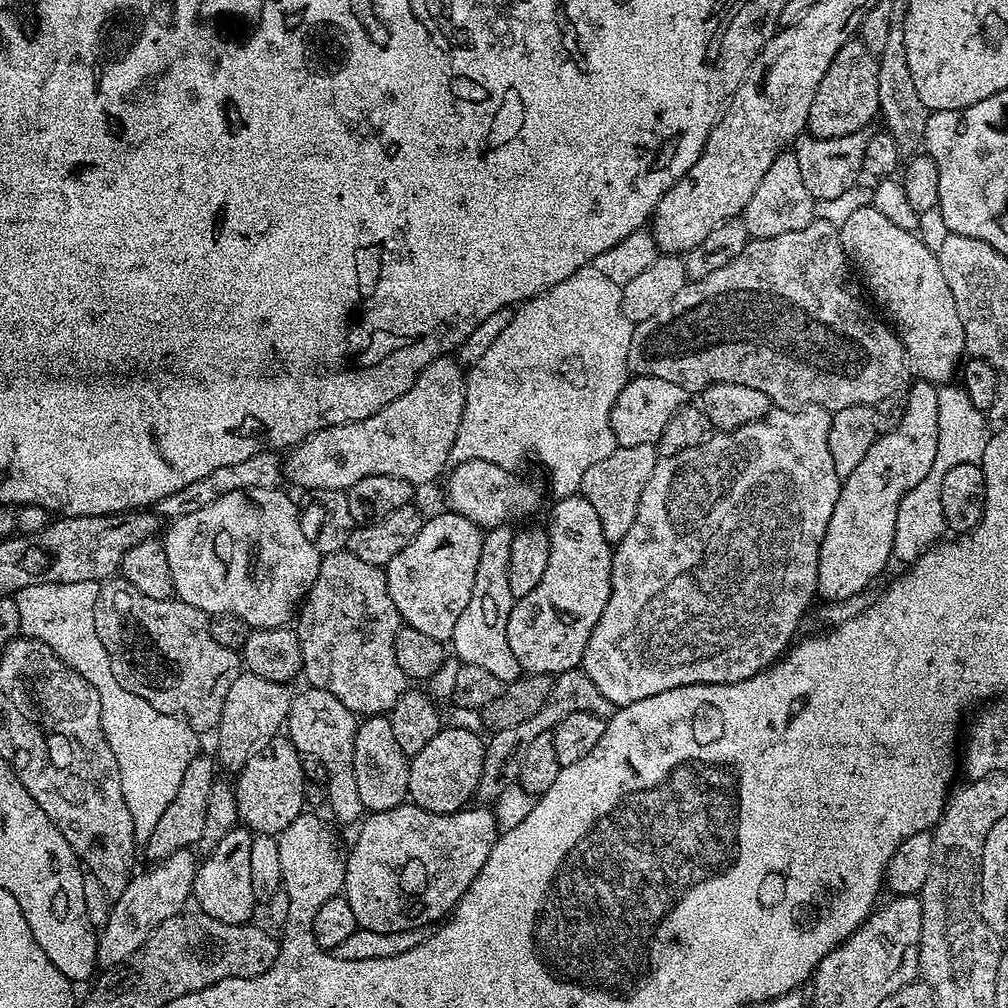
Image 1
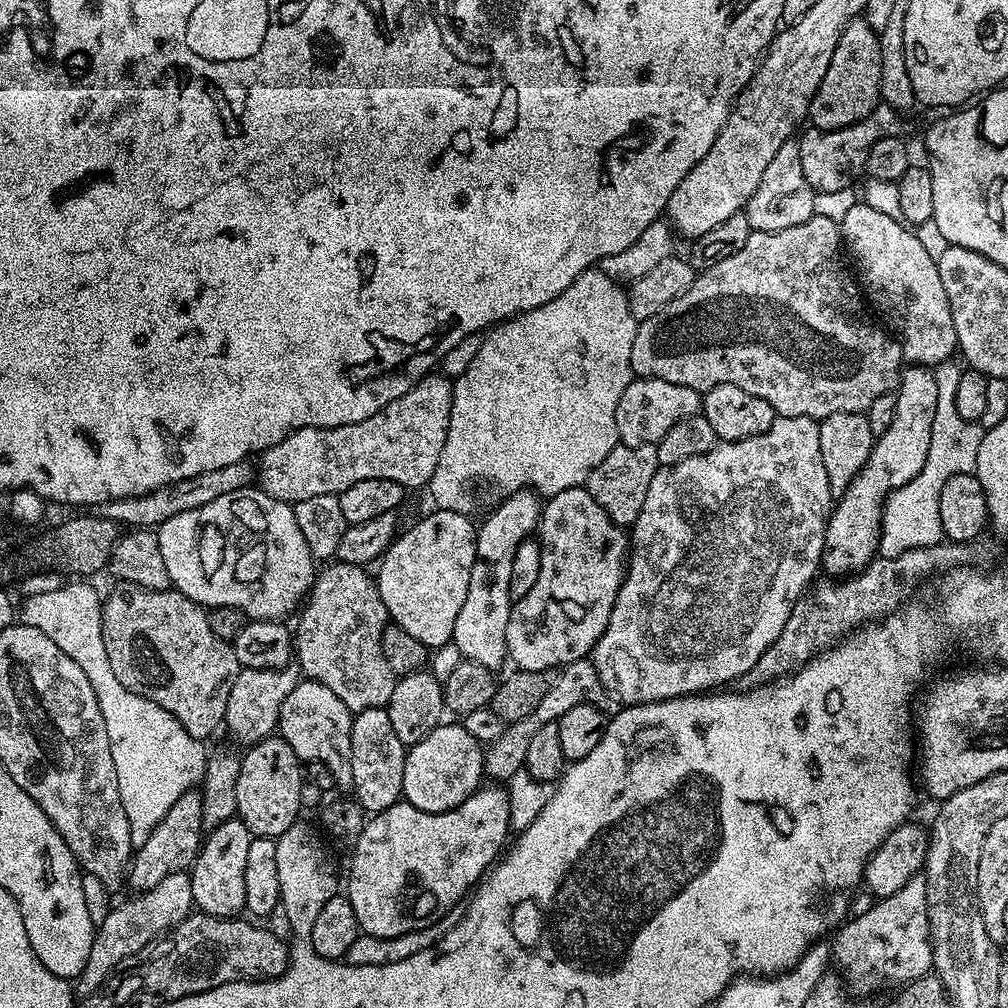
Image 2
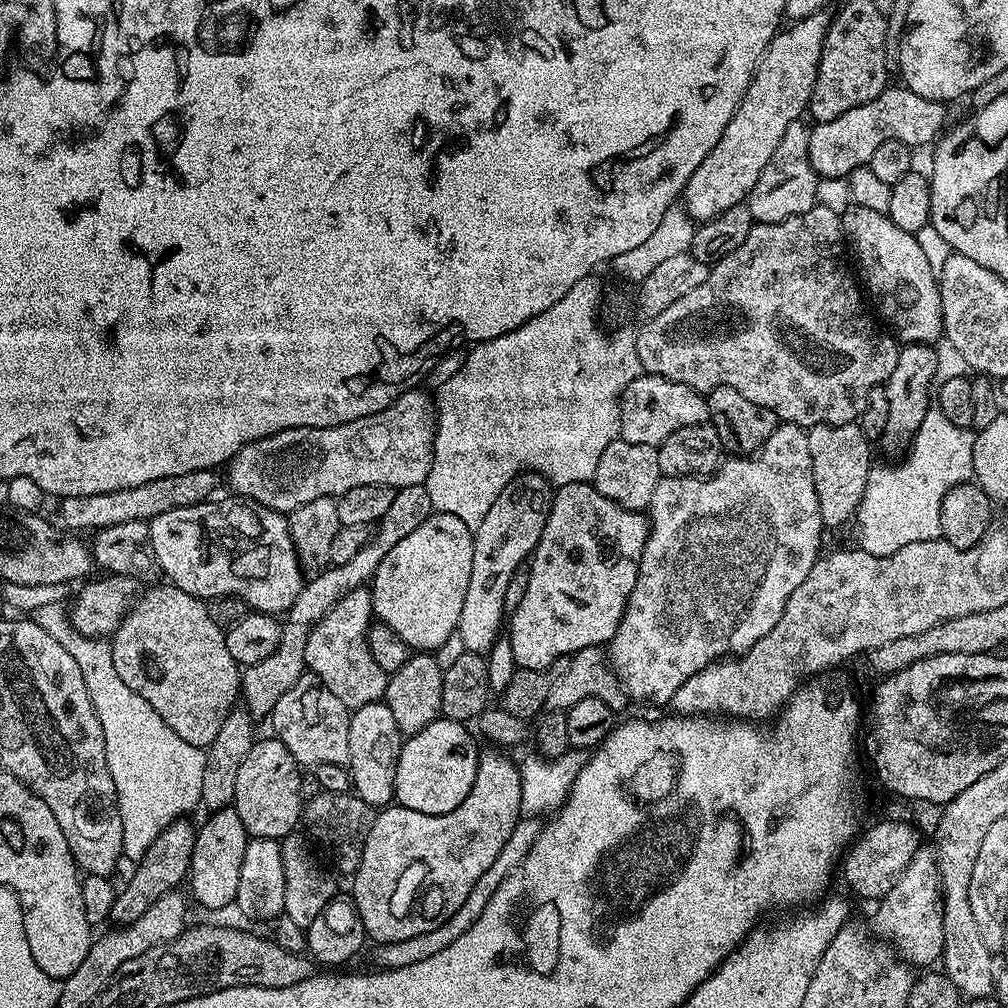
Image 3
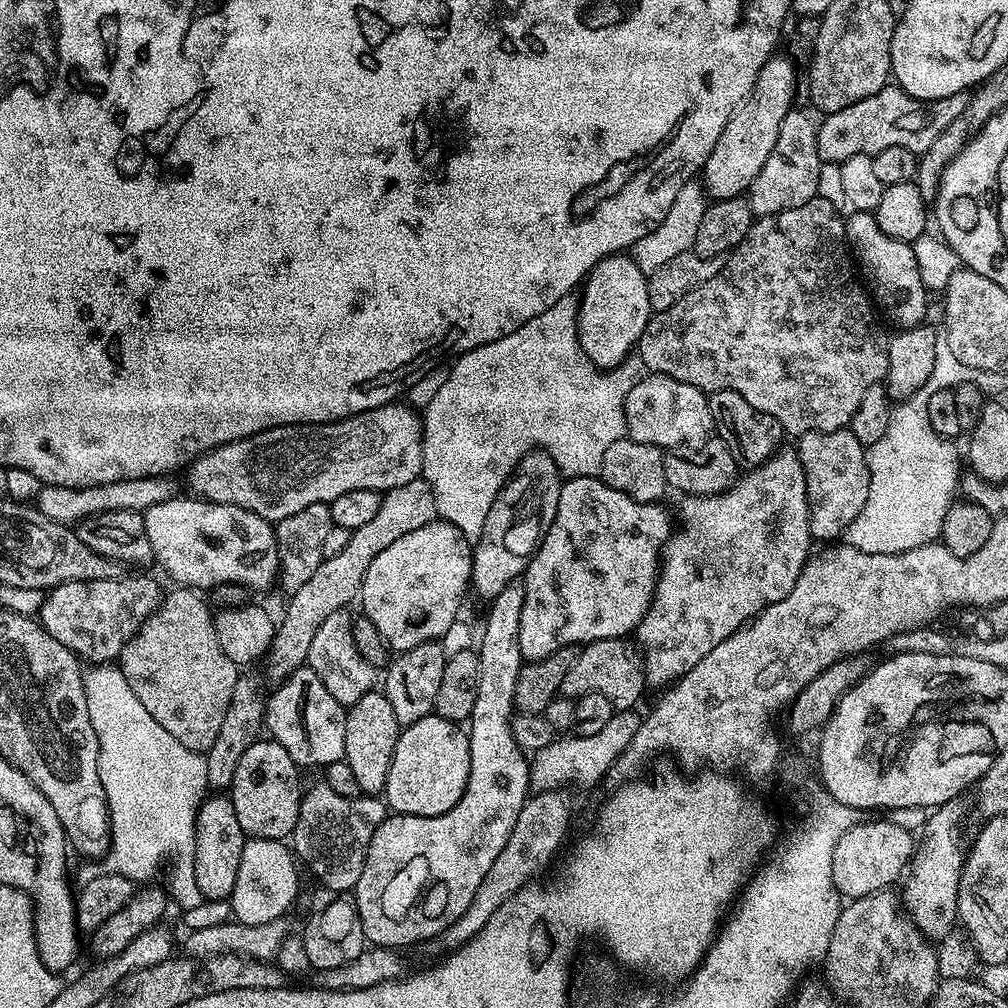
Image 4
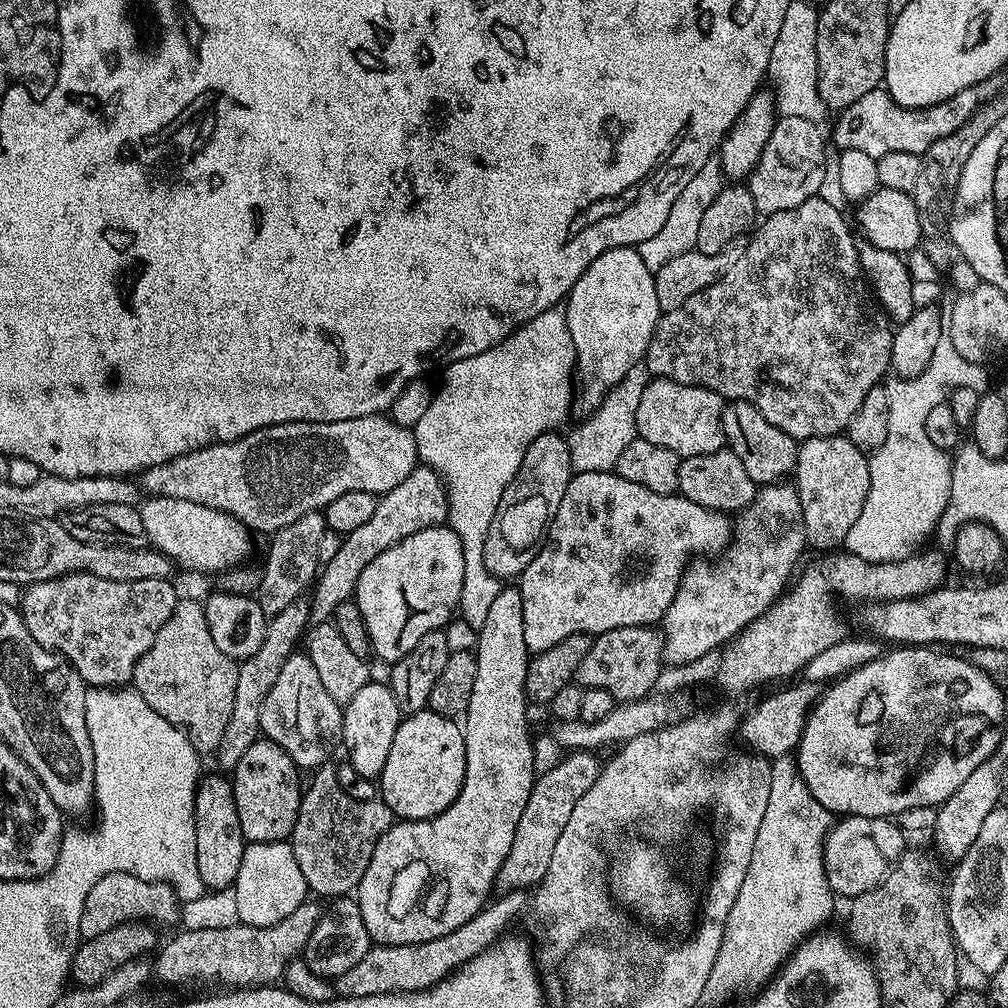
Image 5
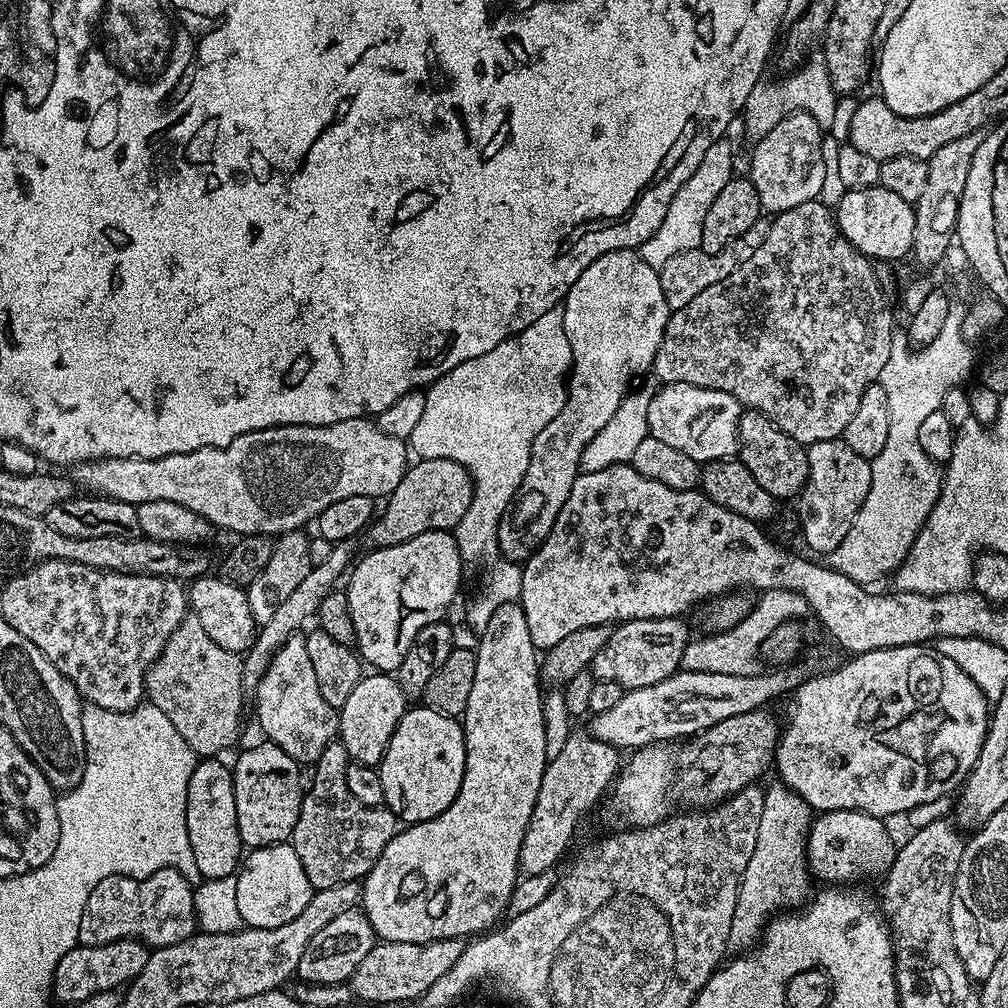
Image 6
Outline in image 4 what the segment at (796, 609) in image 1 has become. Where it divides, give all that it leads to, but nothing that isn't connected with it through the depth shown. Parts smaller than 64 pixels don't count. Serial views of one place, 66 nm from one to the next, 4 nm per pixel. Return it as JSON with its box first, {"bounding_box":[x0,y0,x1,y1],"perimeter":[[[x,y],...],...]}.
{"bounding_box":[634,451,814,686],"perimeter":[[[777,451],[765,464],[739,477],[728,491],[717,496],[684,496],[678,527],[669,536],[662,553],[662,567],[656,578],[656,593],[634,636],[644,647],[642,667],[649,685],[671,686],[684,676],[718,642],[730,638],[739,628],[756,619],[774,602],[786,598],[798,582],[804,563],[814,548],[806,474],[795,451]]]}

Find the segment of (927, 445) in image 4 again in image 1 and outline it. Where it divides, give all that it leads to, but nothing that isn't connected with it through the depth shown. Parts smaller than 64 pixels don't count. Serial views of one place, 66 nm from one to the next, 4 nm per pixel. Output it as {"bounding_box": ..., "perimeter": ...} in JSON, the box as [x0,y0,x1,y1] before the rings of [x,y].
{"bounding_box":[892,382,990,562],"perimeter":[[[956,382],[941,384],[937,387],[936,393],[938,394],[938,454],[934,454],[934,466],[930,466],[930,474],[926,474],[926,478],[922,478],[922,482],[918,482],[914,490],[907,492],[898,506],[892,547],[893,557],[897,561],[900,559],[904,560],[903,562],[911,562],[918,559],[925,549],[937,543],[945,535],[942,478],[946,478],[946,473],[953,466],[980,464],[990,435],[988,416],[979,412],[970,402],[963,386]]]}

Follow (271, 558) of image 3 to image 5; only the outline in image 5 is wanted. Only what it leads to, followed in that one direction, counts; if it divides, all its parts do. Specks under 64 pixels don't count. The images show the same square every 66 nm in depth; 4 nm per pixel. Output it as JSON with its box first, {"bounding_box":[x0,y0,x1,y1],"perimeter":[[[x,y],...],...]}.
{"bounding_box":[139,496,253,574],"perimeter":[[[148,496],[139,509],[149,545],[170,557],[173,565],[180,567],[181,564],[192,572],[215,574],[245,563],[251,557],[248,555],[252,552],[253,533],[230,514],[198,502],[165,496]]]}

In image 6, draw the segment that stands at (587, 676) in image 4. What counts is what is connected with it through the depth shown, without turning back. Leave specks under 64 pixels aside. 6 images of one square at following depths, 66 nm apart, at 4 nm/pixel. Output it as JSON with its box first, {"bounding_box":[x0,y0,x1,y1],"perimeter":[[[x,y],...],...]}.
{"bounding_box":[591,616,690,690],"perimeter":[[[678,616],[625,620],[612,628],[610,638],[592,659],[591,673],[597,680],[613,680],[625,690],[654,686],[680,670],[682,654],[690,641],[685,621]]]}

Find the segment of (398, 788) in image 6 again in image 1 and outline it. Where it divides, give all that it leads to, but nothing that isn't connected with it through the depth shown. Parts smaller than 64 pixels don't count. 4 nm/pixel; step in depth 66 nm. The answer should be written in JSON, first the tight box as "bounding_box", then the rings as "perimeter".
{"bounding_box":[408,727,485,814],"perimeter":[[[441,727],[434,739],[416,756],[411,757],[408,769],[408,794],[411,803],[427,812],[448,814],[459,812],[475,797],[476,787],[484,773],[485,741],[470,730]]]}

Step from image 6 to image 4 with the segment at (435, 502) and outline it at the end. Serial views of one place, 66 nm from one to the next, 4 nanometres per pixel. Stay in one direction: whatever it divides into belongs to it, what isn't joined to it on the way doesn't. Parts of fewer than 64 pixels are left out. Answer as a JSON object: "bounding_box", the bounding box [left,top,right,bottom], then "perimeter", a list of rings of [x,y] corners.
{"bounding_box":[266,478,437,682],"perimeter":[[[422,478],[406,482],[406,486],[398,486],[383,493],[382,506],[378,506],[378,514],[366,522],[366,526],[351,529],[352,537],[342,550],[333,556],[325,556],[322,566],[311,576],[303,586],[287,597],[288,609],[284,617],[279,617],[276,626],[276,636],[266,657],[268,664],[267,679],[272,682],[286,680],[299,668],[305,667],[310,654],[310,642],[314,642],[314,634],[318,634],[318,626],[330,618],[330,614],[349,607],[348,603],[355,601],[360,595],[360,587],[366,578],[366,570],[370,570],[370,562],[386,550],[402,534],[410,534],[414,530],[426,526],[431,520],[437,519],[434,504],[434,490]]]}

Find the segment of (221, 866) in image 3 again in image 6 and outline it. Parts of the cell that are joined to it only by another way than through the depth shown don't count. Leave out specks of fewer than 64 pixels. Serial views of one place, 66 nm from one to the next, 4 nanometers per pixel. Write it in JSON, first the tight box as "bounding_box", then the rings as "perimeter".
{"bounding_box":[186,758,245,880],"perimeter":[[[204,758],[190,774],[190,786],[186,786],[186,830],[190,834],[190,850],[194,850],[194,863],[201,877],[206,880],[235,876],[245,851],[242,838],[238,834],[238,810],[234,806],[234,782],[232,768],[223,764],[220,758]]]}

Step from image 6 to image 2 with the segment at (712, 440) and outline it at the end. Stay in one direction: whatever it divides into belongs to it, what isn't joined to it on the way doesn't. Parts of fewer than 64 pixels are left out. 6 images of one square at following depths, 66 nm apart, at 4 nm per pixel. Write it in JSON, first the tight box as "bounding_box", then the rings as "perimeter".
{"bounding_box":[616,378,702,446],"perimeter":[[[633,378],[622,398],[618,398],[616,429],[620,435],[619,443],[626,446],[659,444],[660,439],[684,416],[694,416],[701,411],[702,396],[690,386],[674,386],[674,382]]]}

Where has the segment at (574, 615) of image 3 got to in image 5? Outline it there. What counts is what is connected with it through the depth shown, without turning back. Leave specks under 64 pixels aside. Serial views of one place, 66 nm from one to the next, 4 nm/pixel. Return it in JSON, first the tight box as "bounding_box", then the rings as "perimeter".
{"bounding_box":[518,471,734,653],"perimeter":[[[577,471],[572,481],[566,486],[566,494],[562,494],[562,502],[558,502],[558,510],[548,525],[548,534],[544,537],[544,545],[538,550],[536,557],[526,566],[526,570],[518,577],[518,587],[522,594],[522,630],[526,633],[526,646],[529,653],[550,650],[550,646],[558,646],[570,634],[586,634],[597,637],[606,630],[618,630],[622,626],[656,626],[663,621],[670,602],[674,602],[676,592],[680,588],[680,579],[684,577],[684,569],[697,554],[720,554],[732,543],[734,524],[725,513],[715,512],[712,508],[698,506],[698,502],[690,502],[690,498],[673,494],[654,494],[654,490],[646,490],[646,486],[638,486],[638,482],[630,482],[617,476],[615,471],[586,473]]]}

